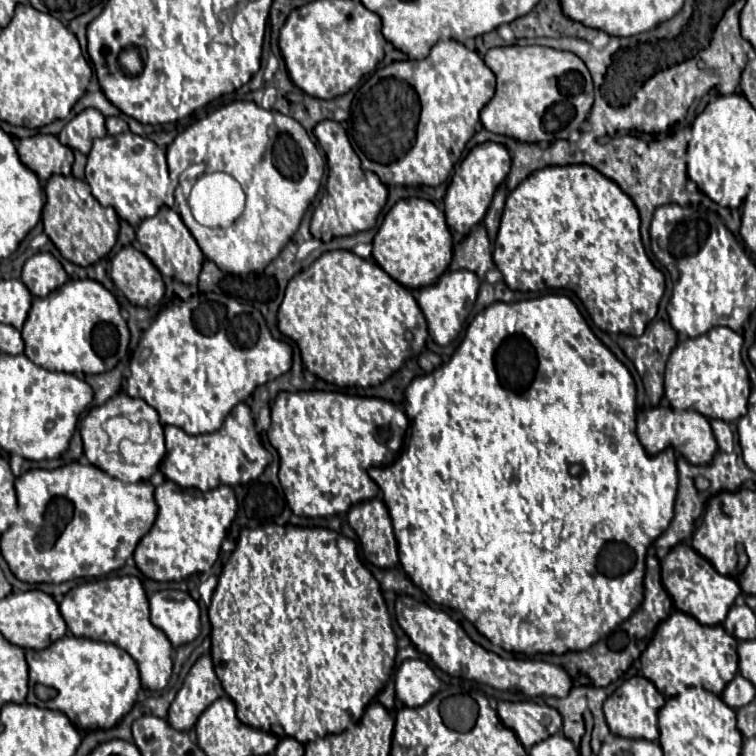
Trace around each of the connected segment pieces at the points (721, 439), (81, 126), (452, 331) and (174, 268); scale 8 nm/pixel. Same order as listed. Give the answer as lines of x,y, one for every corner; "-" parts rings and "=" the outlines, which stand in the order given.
711,419
711,429
713,429
713,435
719,443
719,449
725,451
725,453
731,453
733,451
733,431
731,431
731,425
725,423
725,421
719,421
719,419
=
85,109
77,117
73,117
58,135
59,141
71,149
87,155
91,151
91,143
97,137
105,137
105,117
97,109
=
447,271
447,273
443,273
443,277
435,285
423,287
419,291
417,303
427,319
429,335
433,337
435,343
449,345
461,333
463,323
467,321
467,317
473,309
477,293
479,293
479,279
471,271
=
161,207
155,217
141,221
141,225
137,227
137,243
164,277
174,277
185,285
197,283
203,265
203,253
177,211
173,211
171,207

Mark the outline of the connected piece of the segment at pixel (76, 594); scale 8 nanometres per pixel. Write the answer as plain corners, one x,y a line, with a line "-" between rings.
101,577
87,581
75,589
71,589
59,611
75,637
97,639
105,643
113,643
127,651
141,673
143,687
151,691
161,691
171,677
173,670
173,645
169,643
167,635
149,621
149,601
147,593
137,577

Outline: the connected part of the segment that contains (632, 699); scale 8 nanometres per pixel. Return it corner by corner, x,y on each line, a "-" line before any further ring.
631,677
627,679
611,697
607,697
603,705
603,713
607,725
613,735
627,737
627,739
647,739
659,741
659,727
657,727
657,713
665,705
665,697
655,689
655,685
645,677

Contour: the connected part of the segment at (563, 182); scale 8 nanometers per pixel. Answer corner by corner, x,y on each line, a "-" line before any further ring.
589,165
545,167
545,169
535,171
533,175
529,175
525,181
521,181
515,187
515,191
511,191
511,195
505,201
501,227
499,227
499,233
497,233
497,239
495,239
495,247
493,247
493,261
495,261
497,269
501,271
507,287
513,289
513,291
543,291
543,289
567,289
567,291
573,291
581,299
581,303
585,305
585,309
591,315
593,323
605,333
625,333
625,335
639,337
643,333
645,325
657,315
659,299
663,297
663,291
665,291
665,277
663,277
663,273
645,255
645,249
643,249
643,243
641,243
641,235
639,235
639,213
637,213
637,207
633,205
633,201
613,181
609,181
605,175
601,175
597,169
593,169

